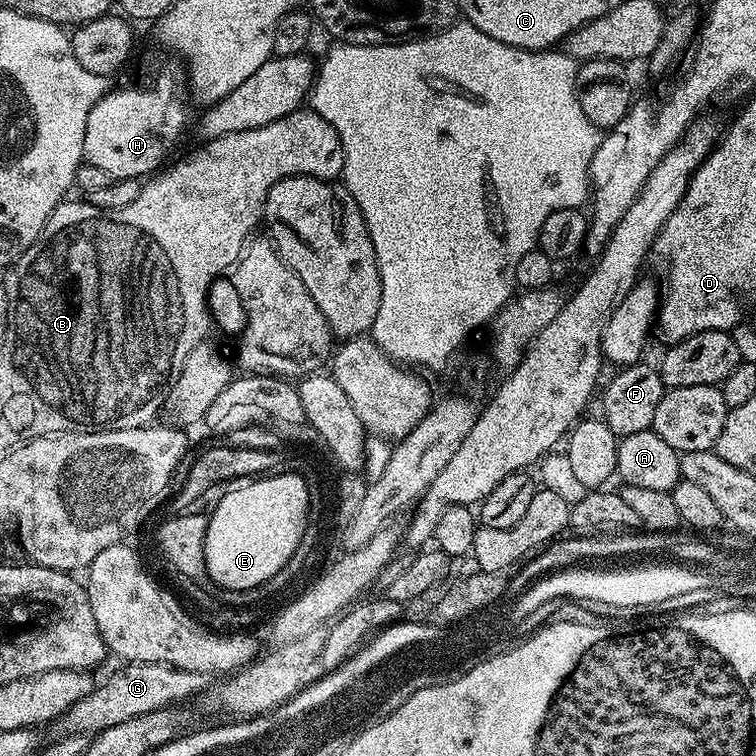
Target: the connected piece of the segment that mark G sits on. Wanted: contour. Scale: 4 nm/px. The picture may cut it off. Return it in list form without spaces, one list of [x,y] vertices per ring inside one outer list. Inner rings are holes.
[[[124,662],[120,669],[109,680],[95,685],[86,698],[74,702],[62,717],[64,732],[69,736],[88,736],[106,730],[110,726],[118,726],[122,722],[130,722],[130,718],[138,718],[142,714],[150,714],[154,710],[171,708],[179,705],[179,700],[186,700],[198,692],[203,693],[209,687],[210,678],[206,674],[198,674],[190,670],[178,670],[174,666],[155,664],[154,662]]]

